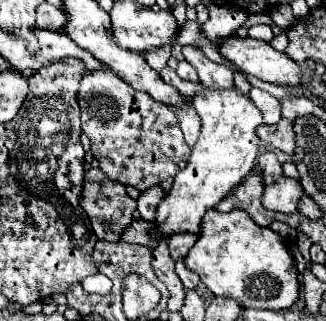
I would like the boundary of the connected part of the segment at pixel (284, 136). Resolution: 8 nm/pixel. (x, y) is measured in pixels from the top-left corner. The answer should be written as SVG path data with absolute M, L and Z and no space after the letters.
M282 119L276 125L260 125L258 135L262 143L276 147L290 157L296 153L296 133L292 119Z

